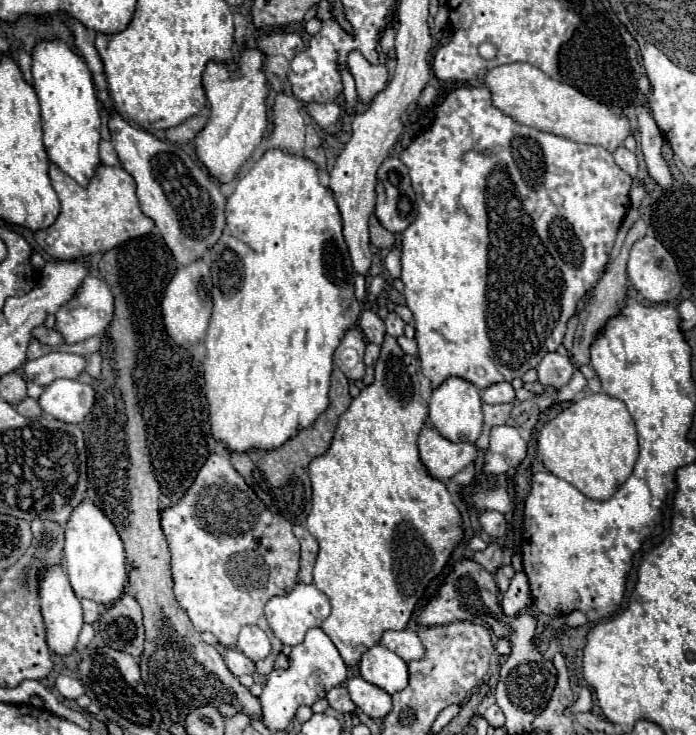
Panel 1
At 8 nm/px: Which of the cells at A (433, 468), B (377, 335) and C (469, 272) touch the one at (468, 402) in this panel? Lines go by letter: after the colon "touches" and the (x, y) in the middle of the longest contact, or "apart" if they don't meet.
A: touches (445, 437)
B: apart
C: touches (458, 377)

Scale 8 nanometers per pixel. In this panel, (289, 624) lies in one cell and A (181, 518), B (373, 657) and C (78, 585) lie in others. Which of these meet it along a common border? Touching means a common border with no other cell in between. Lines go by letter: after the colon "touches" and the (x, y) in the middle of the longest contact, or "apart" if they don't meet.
A: touches (265, 615)
B: apart
C: apart

